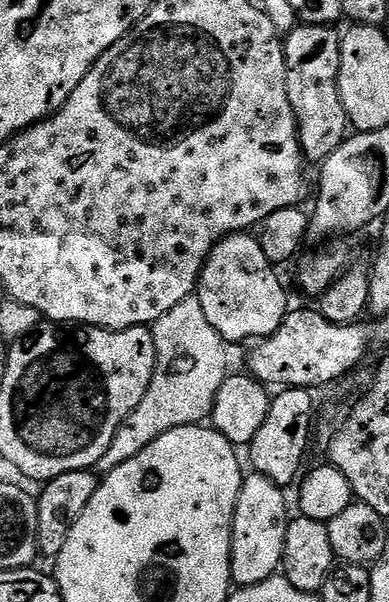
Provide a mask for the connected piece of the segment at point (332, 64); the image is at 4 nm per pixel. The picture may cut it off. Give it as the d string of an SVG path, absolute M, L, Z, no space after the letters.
M300 23L283 38L286 61L286 97L290 97L290 109L296 118L296 131L300 135L300 148L305 153L317 155L320 161L328 158L343 145L350 134L346 109L342 109L342 97L338 93L338 69L340 68L340 36L335 26Z

